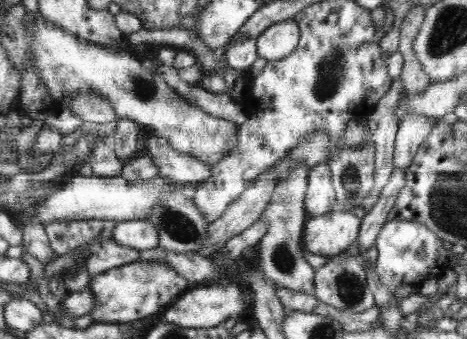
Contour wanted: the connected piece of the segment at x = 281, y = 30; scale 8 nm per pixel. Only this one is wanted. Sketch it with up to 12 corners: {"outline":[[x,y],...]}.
{"outline":[[276,22],[258,36],[258,56],[282,60],[296,50],[299,26]]}

